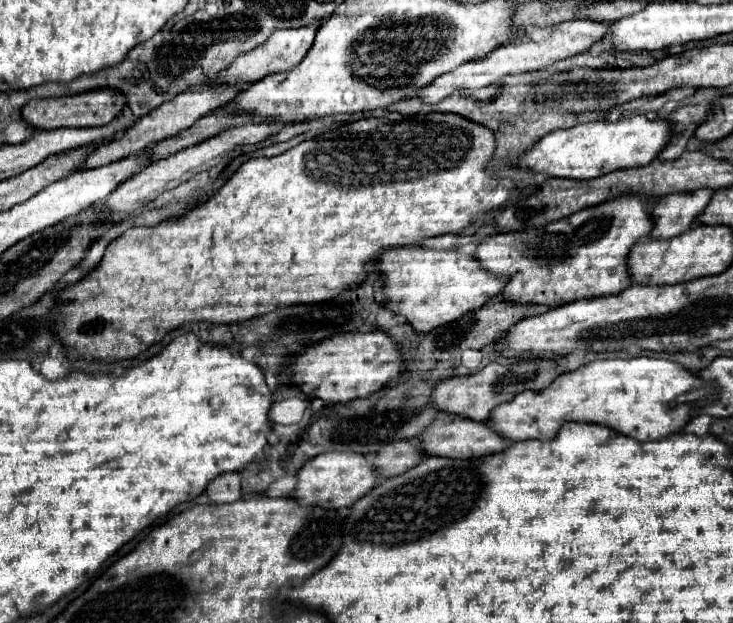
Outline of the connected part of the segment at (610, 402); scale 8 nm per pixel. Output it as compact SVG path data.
M636 357L590 361L576 371L564 371L546 389L518 393L514 401L494 409L488 423L510 441L554 439L558 429L568 421L606 425L636 441L656 441L680 431L690 419L690 413L698 409L698 405L678 405L668 409L668 403L700 385L704 387L706 383L678 363L666 359Z

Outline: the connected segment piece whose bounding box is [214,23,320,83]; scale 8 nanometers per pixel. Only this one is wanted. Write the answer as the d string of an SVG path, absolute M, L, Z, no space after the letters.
M314 23L314 25L308 25L308 27L302 27L302 29L282 29L282 31L276 31L264 45L260 45L258 49L252 49L250 53L244 53L240 57L234 59L234 63L224 69L222 73L218 73L218 77L214 81L250 81L250 83L256 83L268 75L274 75L274 73L284 73L284 71L290 71L294 69L302 59L304 55L308 53L308 49L312 47L314 43L314 37L316 37L316 29L318 29L320 23Z

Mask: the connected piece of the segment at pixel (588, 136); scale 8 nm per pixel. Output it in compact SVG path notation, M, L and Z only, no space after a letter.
M634 115L620 121L592 121L580 123L572 129L560 129L548 133L542 141L524 153L518 159L518 167L526 167L534 173L544 173L548 177L564 177L564 179L594 179L618 169L632 169L648 165L658 157L664 145L670 139L672 127L664 119L648 121L644 115Z

